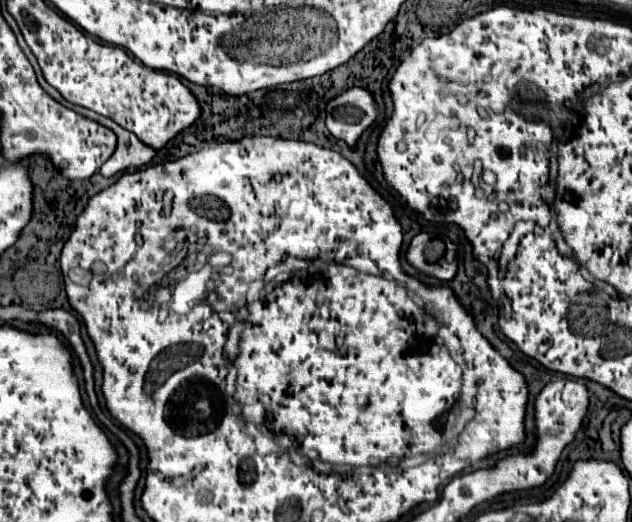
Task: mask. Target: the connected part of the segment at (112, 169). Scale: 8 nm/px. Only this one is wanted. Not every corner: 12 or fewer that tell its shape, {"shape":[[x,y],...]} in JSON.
{"shape":[[68,105],[74,111],[110,127],[118,135],[116,153],[100,173],[138,169],[154,159],[156,151],[112,119]]}

